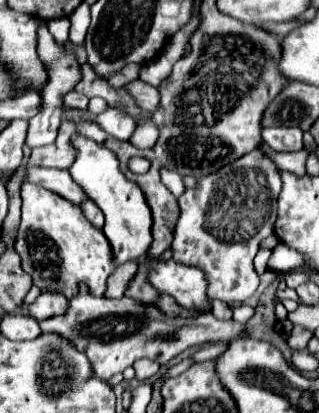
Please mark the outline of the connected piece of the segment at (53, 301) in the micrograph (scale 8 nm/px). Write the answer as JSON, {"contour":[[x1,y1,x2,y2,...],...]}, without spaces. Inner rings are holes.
{"contour":[[42,292,34,304,30,304,30,314,40,322,44,318,64,314,68,310,68,298,58,292]]}

